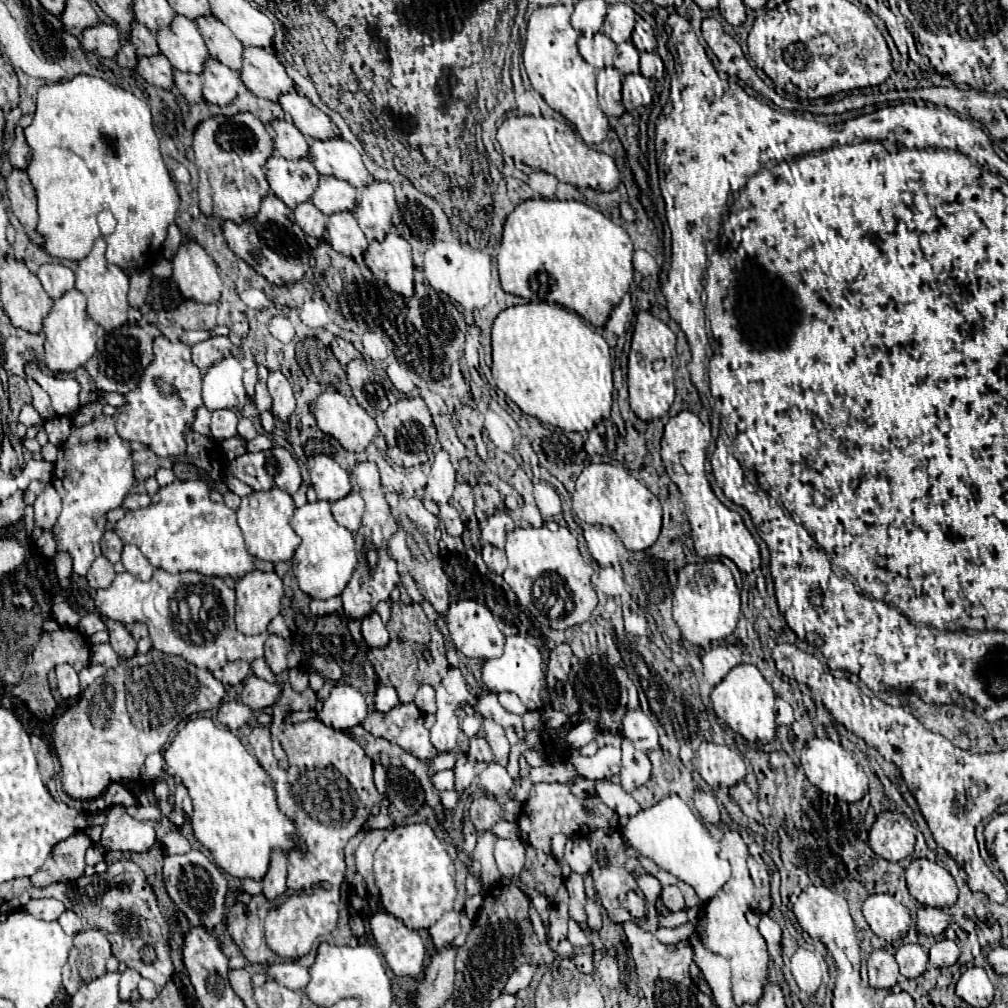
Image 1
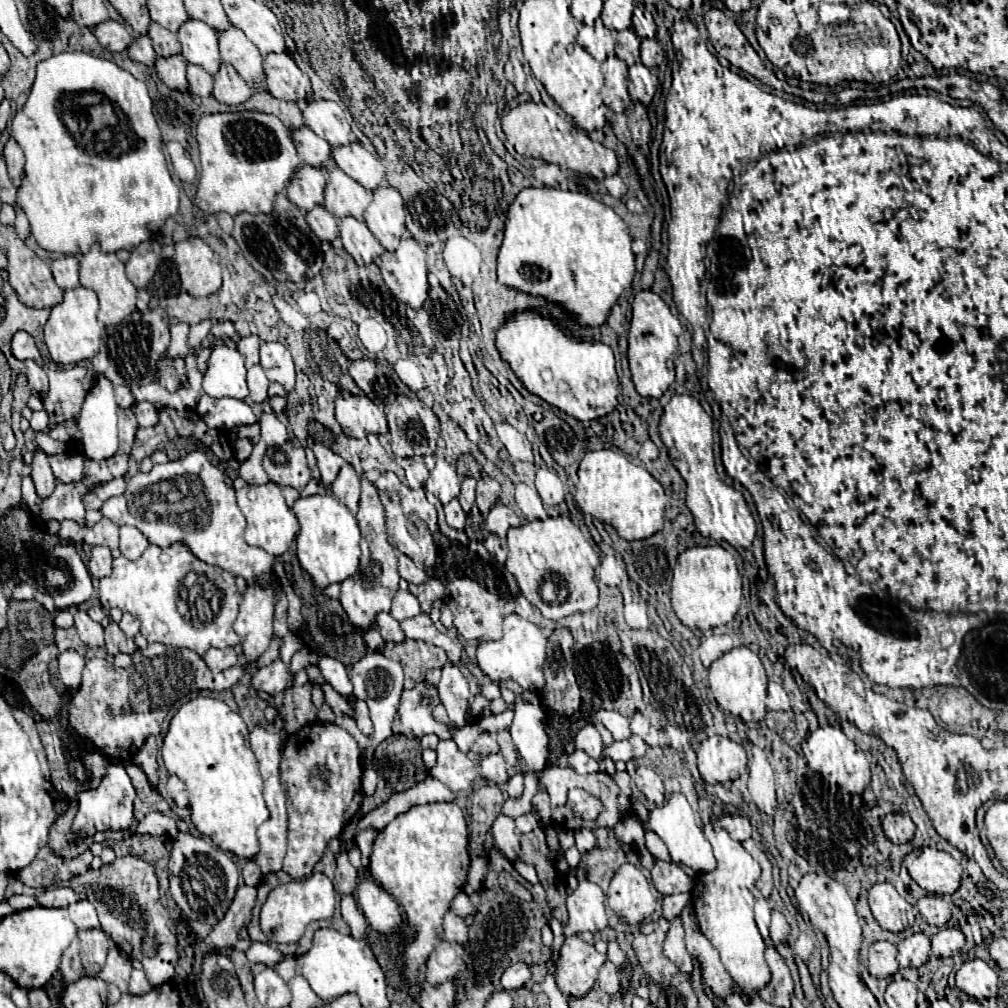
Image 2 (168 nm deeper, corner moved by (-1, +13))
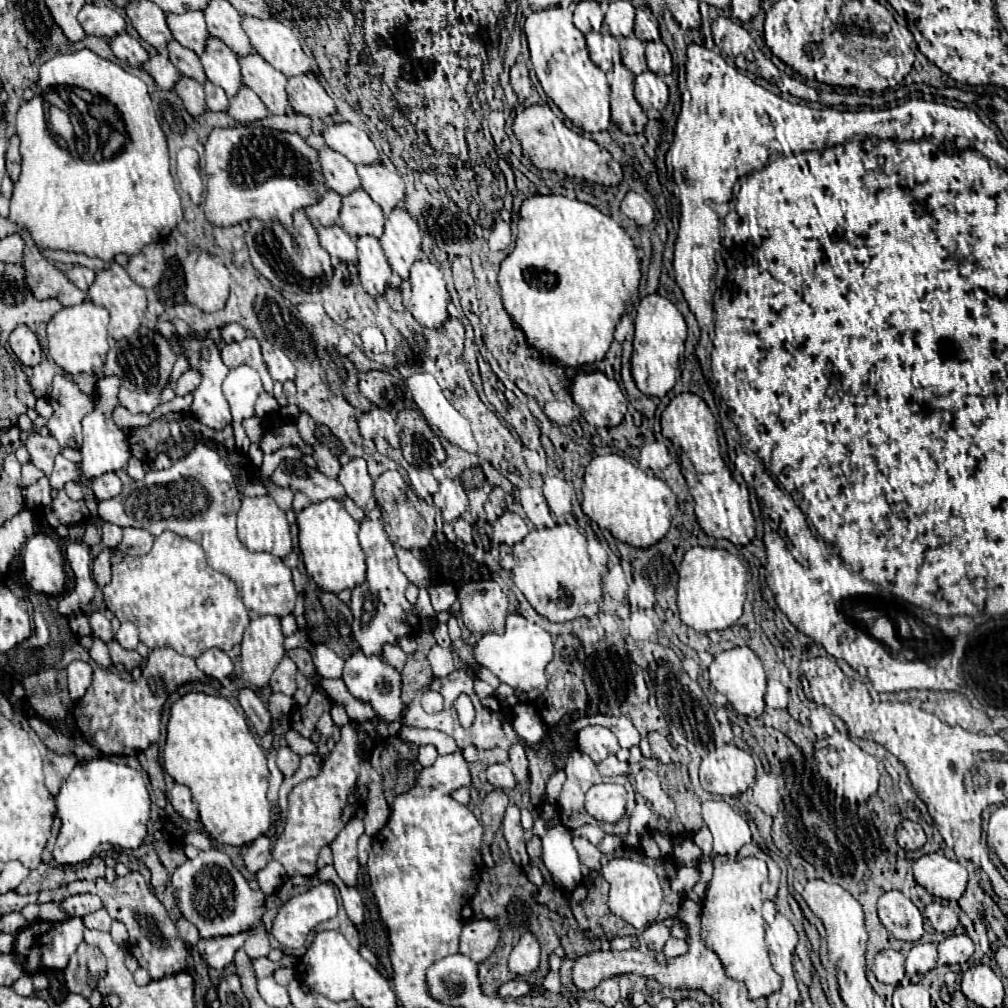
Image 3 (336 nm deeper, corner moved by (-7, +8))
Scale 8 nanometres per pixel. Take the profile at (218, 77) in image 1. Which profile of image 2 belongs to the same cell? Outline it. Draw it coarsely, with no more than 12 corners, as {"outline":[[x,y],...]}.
{"outline":[[231,64],[213,76],[213,96],[239,104],[251,90]]}

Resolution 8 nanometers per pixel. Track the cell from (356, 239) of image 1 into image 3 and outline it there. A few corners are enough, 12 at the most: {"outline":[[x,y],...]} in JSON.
{"outline":[[359,237],[359,277],[371,297],[391,283],[391,267],[375,237]]}

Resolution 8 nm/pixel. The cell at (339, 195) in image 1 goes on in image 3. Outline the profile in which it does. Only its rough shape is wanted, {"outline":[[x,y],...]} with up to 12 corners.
{"outline":[[363,189],[343,197],[339,225],[353,239],[383,233],[385,215]]}

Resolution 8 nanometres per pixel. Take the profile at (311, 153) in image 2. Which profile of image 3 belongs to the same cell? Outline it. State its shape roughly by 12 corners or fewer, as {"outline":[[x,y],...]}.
{"outline":[[329,147],[319,151],[327,187],[345,197],[361,187],[355,165]]}

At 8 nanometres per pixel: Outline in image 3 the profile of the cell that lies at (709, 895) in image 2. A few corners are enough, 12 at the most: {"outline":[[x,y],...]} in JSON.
{"outline":[[713,857],[703,941],[751,999],[781,989],[761,884],[764,861]]}

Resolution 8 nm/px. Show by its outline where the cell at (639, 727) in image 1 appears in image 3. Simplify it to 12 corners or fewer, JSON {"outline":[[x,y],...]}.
{"outline":[[649,733],[653,757],[671,763],[673,747],[661,733]]}

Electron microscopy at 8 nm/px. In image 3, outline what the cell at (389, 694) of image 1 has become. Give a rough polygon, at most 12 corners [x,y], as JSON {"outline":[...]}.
{"outline":[[355,651],[343,681],[379,719],[401,717],[401,675]]}

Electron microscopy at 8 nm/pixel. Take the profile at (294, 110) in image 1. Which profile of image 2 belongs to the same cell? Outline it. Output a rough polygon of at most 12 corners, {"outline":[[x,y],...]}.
{"outline":[[333,100],[301,108],[305,126],[331,146],[351,144],[355,134]]}

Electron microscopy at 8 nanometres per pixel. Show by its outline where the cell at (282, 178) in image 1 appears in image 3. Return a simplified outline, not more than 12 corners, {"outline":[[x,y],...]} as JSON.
{"outline":[[333,191],[305,209],[315,229],[339,221],[341,197]]}

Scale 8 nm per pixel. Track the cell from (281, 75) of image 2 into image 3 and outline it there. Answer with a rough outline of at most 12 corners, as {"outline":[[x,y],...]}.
{"outline":[[313,73],[289,77],[291,107],[327,119],[335,101]]}

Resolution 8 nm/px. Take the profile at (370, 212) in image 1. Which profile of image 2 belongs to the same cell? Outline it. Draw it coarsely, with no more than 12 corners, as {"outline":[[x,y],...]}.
{"outline":[[375,188],[365,224],[385,250],[405,228],[403,198]]}

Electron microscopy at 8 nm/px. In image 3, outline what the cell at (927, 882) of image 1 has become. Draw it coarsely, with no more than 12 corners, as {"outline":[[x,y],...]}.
{"outline":[[941,853],[913,863],[933,897],[959,899],[967,869]]}

